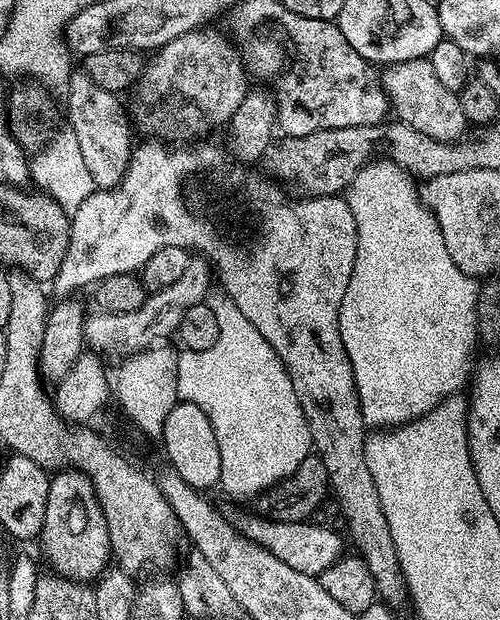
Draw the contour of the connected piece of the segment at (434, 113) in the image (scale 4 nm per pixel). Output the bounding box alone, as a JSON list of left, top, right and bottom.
[381,59,469,143]

